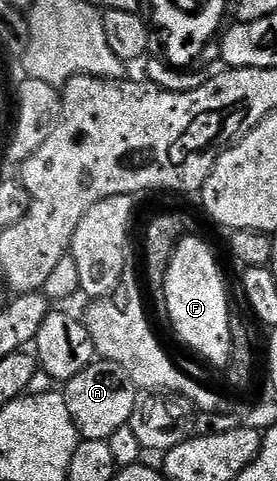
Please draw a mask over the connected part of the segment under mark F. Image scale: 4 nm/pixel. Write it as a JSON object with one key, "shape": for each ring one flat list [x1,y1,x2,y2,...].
{"shape":[[193,233,177,242,169,259,169,268,163,284,165,311,173,331,198,355,213,367,228,368,231,357,231,312,225,279,213,251]]}

